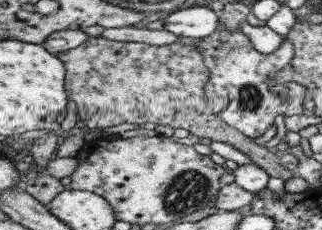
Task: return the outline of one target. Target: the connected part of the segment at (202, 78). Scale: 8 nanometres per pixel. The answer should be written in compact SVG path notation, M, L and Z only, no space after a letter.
M89 37L71 50L59 52L56 57L66 67L65 91L71 101L77 103L77 113L89 127L89 132L117 126L123 123L142 124L152 122L156 125L169 125L174 129L183 128L191 137L209 138L212 142L229 143L236 150L246 154L253 163L260 166L269 176L286 181L297 176L295 170L289 170L280 163L280 155L275 150L259 146L252 138L245 136L236 128L225 124L217 114L211 111L211 102L205 99L205 86L209 82L210 72L205 66L203 55L195 46L177 42L163 46L151 46L145 43L110 41L102 37Z

